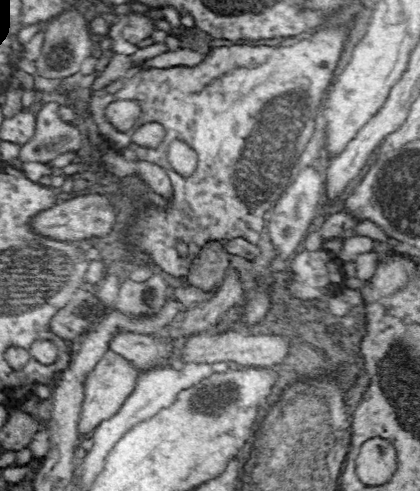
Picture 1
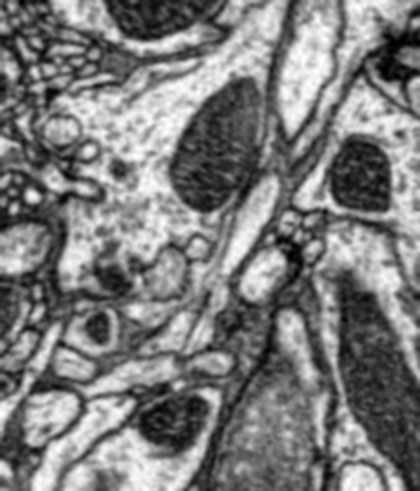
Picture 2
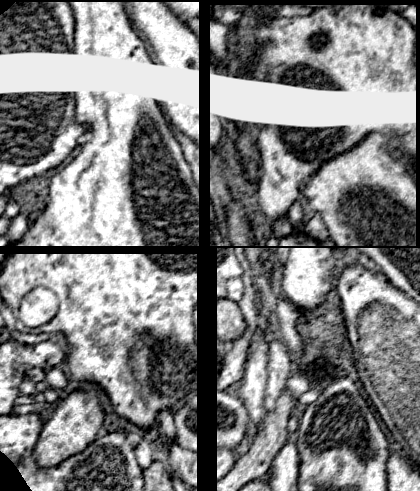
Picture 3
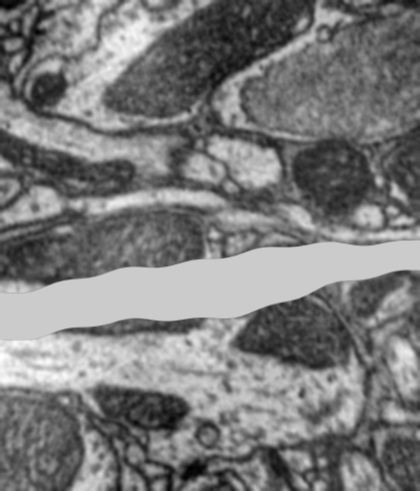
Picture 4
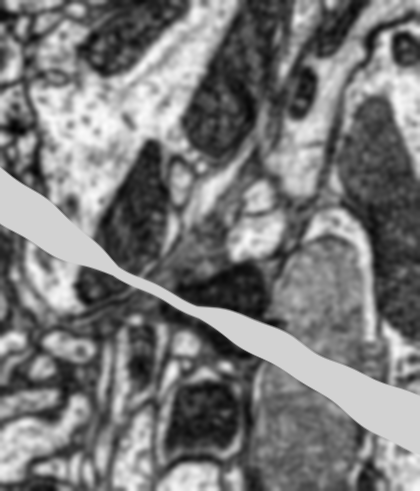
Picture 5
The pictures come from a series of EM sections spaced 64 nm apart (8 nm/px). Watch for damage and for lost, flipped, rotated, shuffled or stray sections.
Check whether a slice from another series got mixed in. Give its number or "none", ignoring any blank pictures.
none

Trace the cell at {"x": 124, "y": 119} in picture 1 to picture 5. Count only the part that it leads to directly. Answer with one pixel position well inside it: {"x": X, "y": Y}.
{"x": 11, "y": 110}

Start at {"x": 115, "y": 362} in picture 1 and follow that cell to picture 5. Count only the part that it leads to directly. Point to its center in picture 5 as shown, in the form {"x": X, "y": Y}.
{"x": 2, "y": 455}

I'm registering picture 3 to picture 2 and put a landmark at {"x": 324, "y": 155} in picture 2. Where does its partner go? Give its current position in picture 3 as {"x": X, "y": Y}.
{"x": 261, "y": 143}

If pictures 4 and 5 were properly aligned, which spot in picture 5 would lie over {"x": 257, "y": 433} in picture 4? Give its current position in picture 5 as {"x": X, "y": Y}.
{"x": 56, "y": 119}

